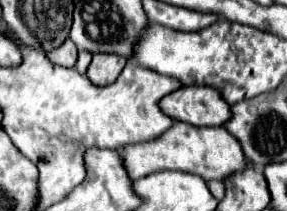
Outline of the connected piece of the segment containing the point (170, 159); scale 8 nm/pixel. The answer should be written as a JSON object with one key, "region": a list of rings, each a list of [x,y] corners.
{"region":[[[175,123],[159,139],[149,143],[137,143],[123,149],[123,163],[131,179],[145,177],[163,169],[177,169],[201,175],[203,179],[227,179],[241,173],[247,167],[241,143],[225,127],[195,127],[189,123]]]}

